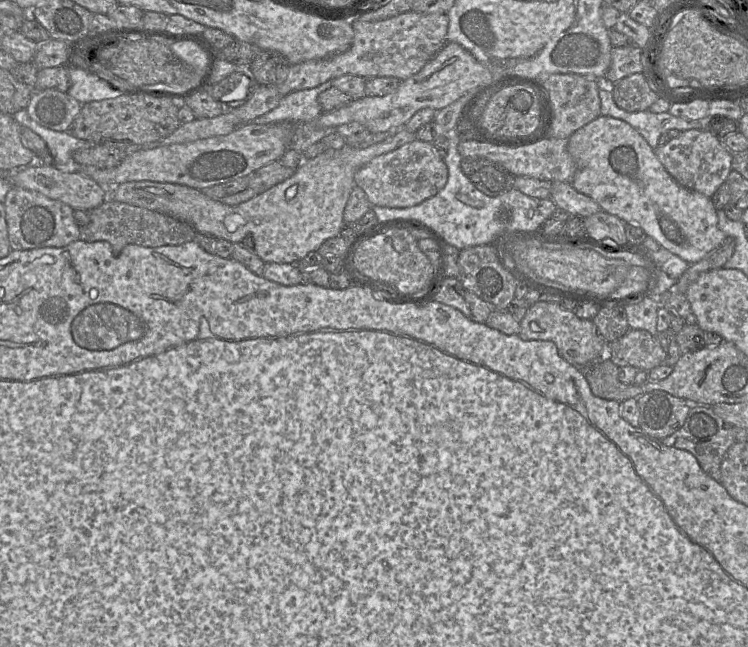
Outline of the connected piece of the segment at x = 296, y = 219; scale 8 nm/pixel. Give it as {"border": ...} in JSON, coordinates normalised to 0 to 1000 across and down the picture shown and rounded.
{"border":[[[537,196],[524,212],[489,229],[461,224],[452,232],[436,232],[418,246],[405,247],[394,267],[381,280],[314,318],[282,308],[271,295],[262,291],[207,280],[175,280],[143,291],[146,294],[144,306],[233,335],[254,346],[262,359],[279,362],[290,369],[301,369],[309,376],[330,376],[354,410],[396,408],[410,393],[424,388],[437,371],[455,365],[455,355],[460,348],[460,323],[469,295],[475,289],[473,272],[477,263],[500,244],[556,215],[556,206],[547,204],[541,196]]]}

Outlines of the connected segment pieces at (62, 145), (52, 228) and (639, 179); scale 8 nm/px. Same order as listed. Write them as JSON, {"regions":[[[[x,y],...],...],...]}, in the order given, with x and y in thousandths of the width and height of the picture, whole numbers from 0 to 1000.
{"regions":[[[[29,168],[20,175],[17,184],[25,193],[41,199],[60,218],[71,243],[71,255],[78,260],[98,260],[96,241],[102,232],[132,223],[100,213],[90,202],[79,204],[57,196],[40,182],[36,168]]],[[[16,287],[4,312],[15,386],[86,382],[107,369],[108,354],[99,340],[99,323],[86,312],[43,294]]],[[[801,178],[759,213],[758,230],[770,255],[763,286],[773,297],[791,306],[803,325],[828,335],[834,343],[854,348],[861,360],[876,369],[885,383],[908,396],[920,408],[936,403],[971,369],[972,365],[960,349],[959,325],[951,304],[909,286],[880,247],[874,230],[838,189]]]]}

